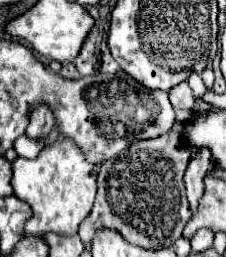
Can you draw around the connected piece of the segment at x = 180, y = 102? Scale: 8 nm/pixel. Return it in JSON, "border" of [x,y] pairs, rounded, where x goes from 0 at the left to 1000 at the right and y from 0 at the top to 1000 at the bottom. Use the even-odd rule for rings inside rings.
{"border":[[[805,323],[805,331],[779,331],[770,346],[752,346],[752,401],[770,409],[770,424],[814,424],[814,432],[858,424],[858,370],[850,370],[850,346],[832,339],[832,323]]]}

